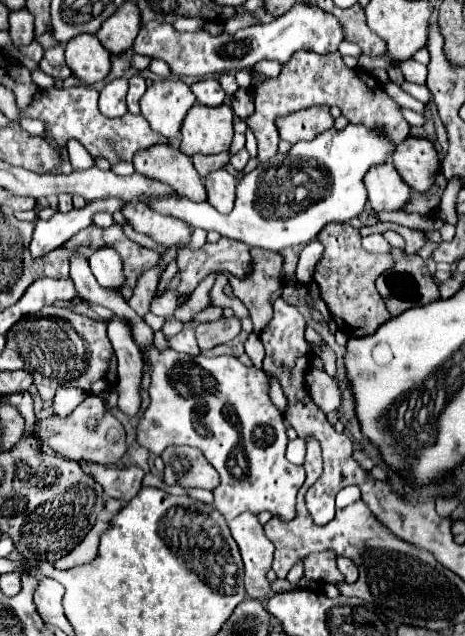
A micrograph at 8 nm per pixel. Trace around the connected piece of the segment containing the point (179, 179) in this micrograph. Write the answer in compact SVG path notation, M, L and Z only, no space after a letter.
M155 144L153 148L137 152L133 166L139 174L147 174L149 178L173 186L179 196L193 202L203 202L207 198L191 158L169 144Z

